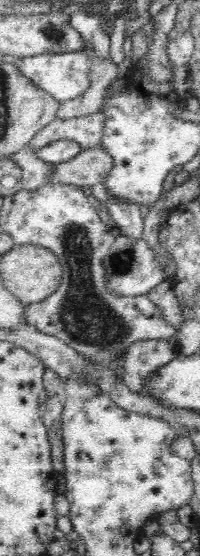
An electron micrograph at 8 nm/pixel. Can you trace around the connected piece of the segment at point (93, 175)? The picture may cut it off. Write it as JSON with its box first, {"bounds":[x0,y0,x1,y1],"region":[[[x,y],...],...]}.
{"bounds":[47,145,113,187],"region":[[[100,145],[94,148],[81,150],[76,153],[72,158],[65,161],[56,163],[48,175],[47,182],[49,184],[67,184],[77,187],[89,186],[92,187],[96,183],[104,183],[108,176],[109,170],[112,168],[113,162],[109,158],[108,154],[104,152],[104,149]]]}

